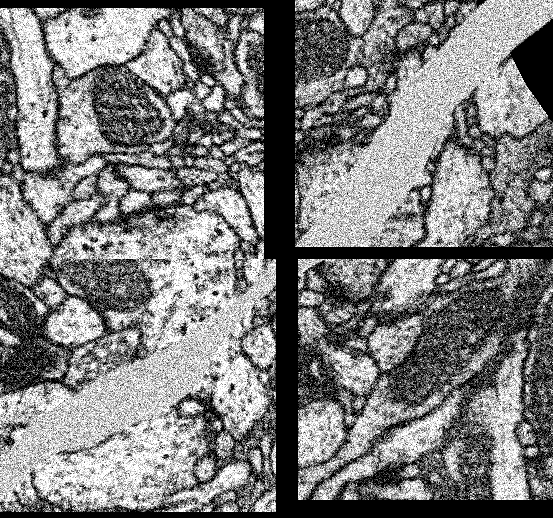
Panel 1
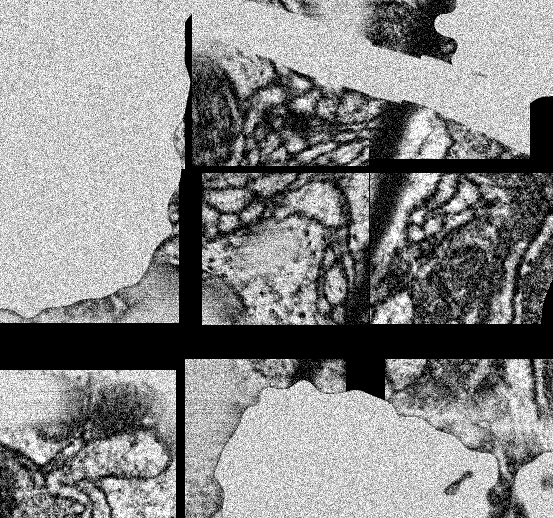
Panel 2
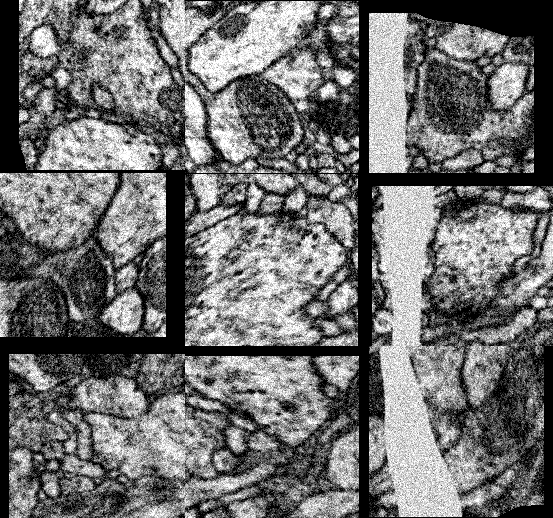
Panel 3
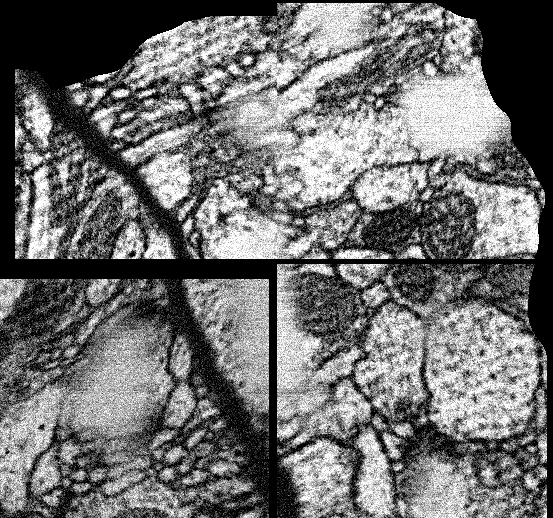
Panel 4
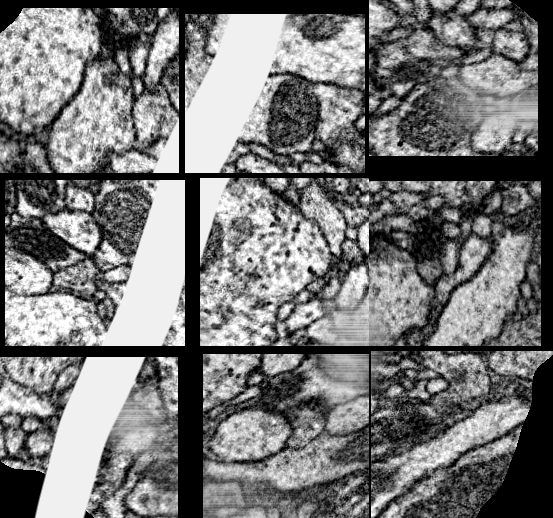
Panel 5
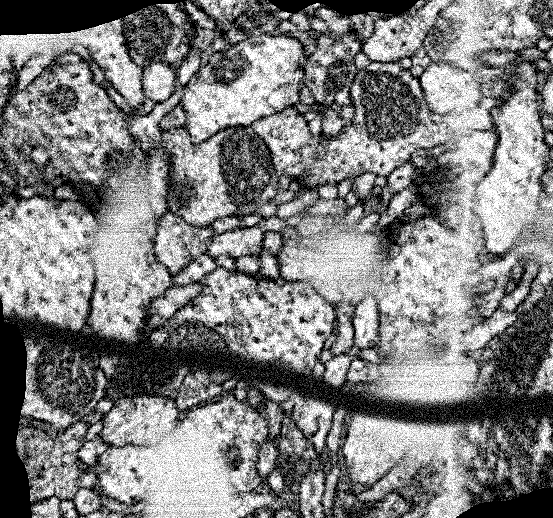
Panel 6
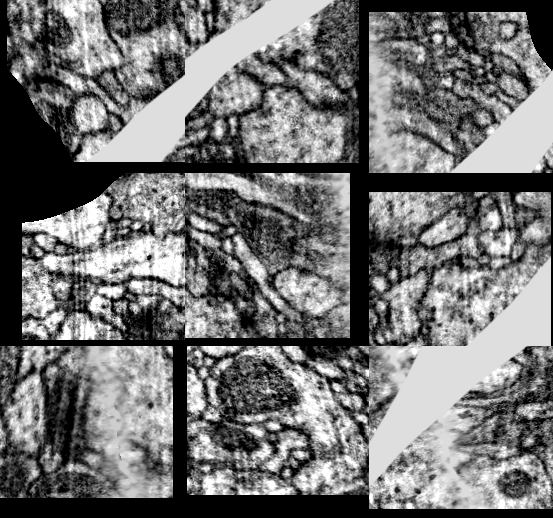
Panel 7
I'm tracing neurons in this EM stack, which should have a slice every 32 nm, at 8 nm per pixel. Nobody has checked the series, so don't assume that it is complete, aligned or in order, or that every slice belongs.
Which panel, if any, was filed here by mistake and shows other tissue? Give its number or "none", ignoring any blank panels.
none

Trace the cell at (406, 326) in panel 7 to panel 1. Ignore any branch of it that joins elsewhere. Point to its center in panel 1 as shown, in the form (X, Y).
(233, 207)

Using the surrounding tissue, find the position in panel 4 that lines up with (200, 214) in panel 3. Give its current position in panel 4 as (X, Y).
(344, 371)

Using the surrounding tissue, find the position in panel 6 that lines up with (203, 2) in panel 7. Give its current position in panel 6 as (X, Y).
(243, 260)

